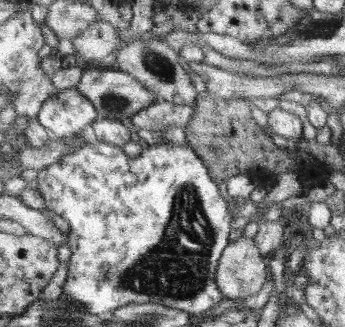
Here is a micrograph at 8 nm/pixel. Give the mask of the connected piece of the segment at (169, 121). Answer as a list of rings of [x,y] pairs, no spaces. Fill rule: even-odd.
[[[157,100],[130,120],[137,129],[165,132],[175,126],[183,127],[193,115],[195,115],[195,105],[177,105],[167,100]]]

